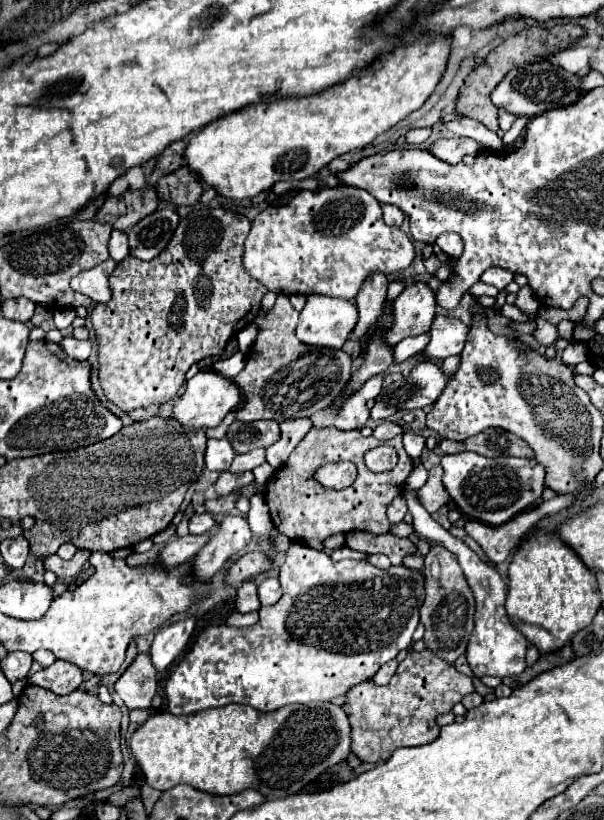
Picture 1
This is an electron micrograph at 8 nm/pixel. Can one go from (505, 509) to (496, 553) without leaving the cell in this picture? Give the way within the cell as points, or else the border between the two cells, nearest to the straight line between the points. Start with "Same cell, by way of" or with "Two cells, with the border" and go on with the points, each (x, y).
Two cells, with the border (467, 519), (477, 520), (485, 523), (485, 525), (504, 525), (512, 518), (515, 518), (516, 514), (532, 509), (541, 501)

